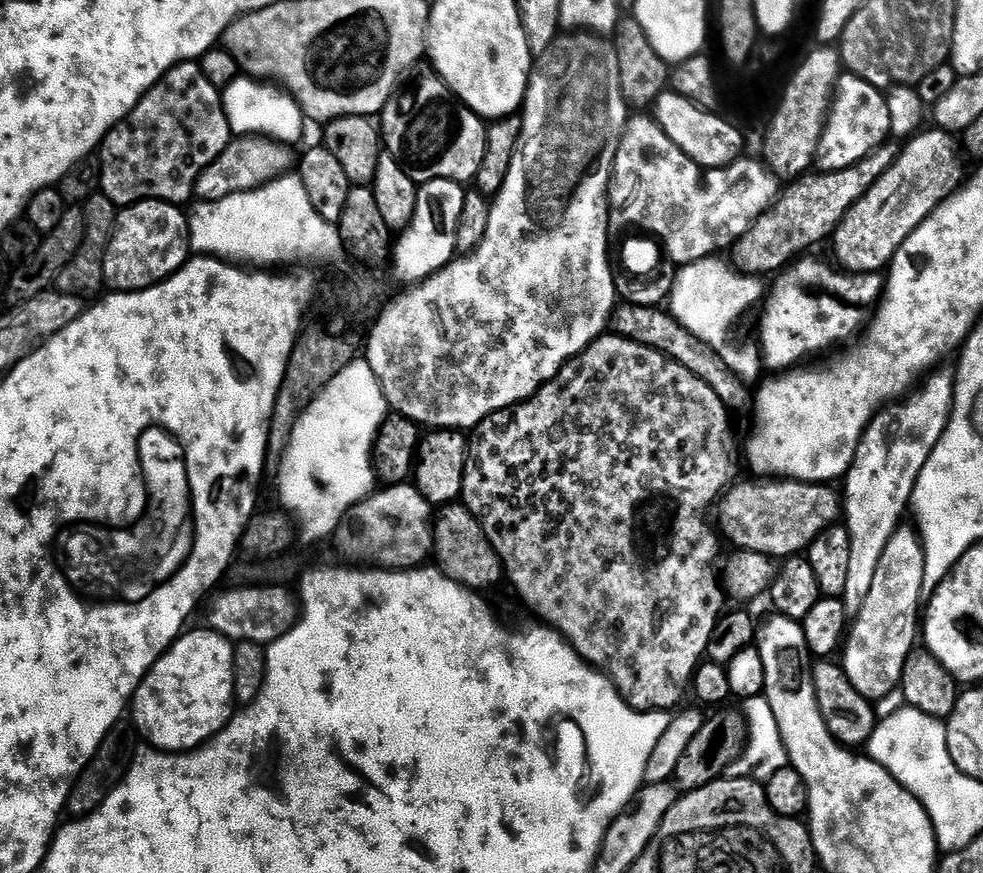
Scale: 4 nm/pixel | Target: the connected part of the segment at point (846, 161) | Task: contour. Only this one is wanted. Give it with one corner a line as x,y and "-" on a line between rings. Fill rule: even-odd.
853,74
840,80
838,95
831,105
824,137
820,140
818,168
822,172
837,172
853,168
859,160
871,156
890,136
888,97
881,89

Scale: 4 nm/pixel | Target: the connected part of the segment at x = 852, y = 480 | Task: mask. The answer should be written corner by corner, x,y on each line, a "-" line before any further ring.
951,367
943,368
933,371
929,375
933,376
924,385
921,383
915,390
889,403
887,407
873,416
868,427
864,429
864,437
860,439
860,445
854,462
848,469
848,475
843,477
842,520
850,534
850,571
846,578
846,590
842,599
850,614
860,612
862,602
866,602
867,596
870,595
870,586
874,583
874,574
878,570
878,561
882,559
882,550
886,550
886,542
890,542
897,528
901,527
903,520
900,519
903,518
904,511
906,513
909,511
914,486
922,474
922,466
930,462
930,454
934,454
934,446
938,446
952,417
956,378

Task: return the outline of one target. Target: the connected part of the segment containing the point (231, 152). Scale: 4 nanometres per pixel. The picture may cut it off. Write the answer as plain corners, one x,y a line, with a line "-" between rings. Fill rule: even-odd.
242,136
233,139
232,143
226,146
223,154
218,158
214,158
214,162
210,162
210,166
206,166
206,170
202,170
202,174
196,183
195,199
200,202
221,200
234,195
235,192
249,192
255,188
260,188
263,184
269,184
271,180
277,180
280,176
289,175
294,168
292,152
293,149
289,145
279,144
276,140
269,140
260,136

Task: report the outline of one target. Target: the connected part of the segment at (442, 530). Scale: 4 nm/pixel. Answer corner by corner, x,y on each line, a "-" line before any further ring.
457,502
441,507
436,520
437,536
434,549
438,567
454,582
463,584
465,588
473,590
485,590
484,588
496,588
505,579
506,573
500,556
494,550
490,538
486,538
486,530
470,514
470,510
463,503

